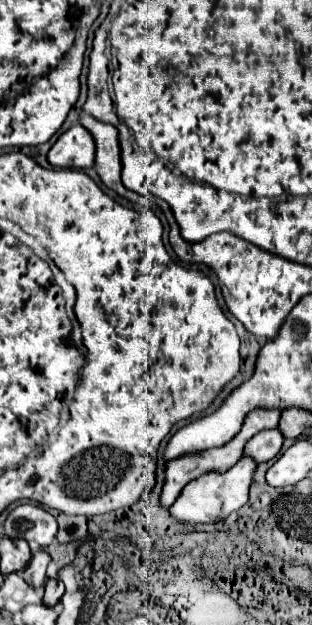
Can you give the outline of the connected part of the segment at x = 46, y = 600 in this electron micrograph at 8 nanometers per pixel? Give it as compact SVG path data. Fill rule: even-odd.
M57 578L47 580L47 584L45 584L45 594L43 594L43 604L45 604L47 608L55 606L55 604L61 600L63 590L65 590L65 586L63 586L61 580L57 580Z

